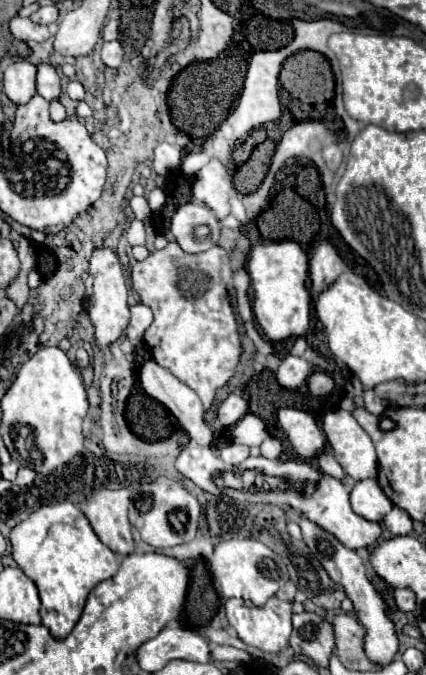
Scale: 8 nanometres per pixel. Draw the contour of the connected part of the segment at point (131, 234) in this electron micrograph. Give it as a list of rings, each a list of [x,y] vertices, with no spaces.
[[[132,219],[126,231],[126,239],[130,245],[146,245],[146,229],[144,223],[138,219]]]

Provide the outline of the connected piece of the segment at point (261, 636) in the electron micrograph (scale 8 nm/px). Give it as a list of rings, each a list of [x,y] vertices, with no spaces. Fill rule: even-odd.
[[[270,597],[266,605],[262,607],[246,607],[242,603],[226,601],[226,615],[230,627],[238,633],[238,637],[252,647],[258,647],[260,651],[266,653],[278,653],[284,647],[288,647],[288,637],[292,633],[292,601],[282,601],[278,597]]]

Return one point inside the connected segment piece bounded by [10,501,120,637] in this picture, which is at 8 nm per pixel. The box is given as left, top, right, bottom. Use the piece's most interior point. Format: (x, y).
(56, 547)

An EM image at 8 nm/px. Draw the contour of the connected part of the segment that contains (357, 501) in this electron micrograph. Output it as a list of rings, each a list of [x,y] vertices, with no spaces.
[[[376,479],[358,481],[350,493],[350,503],[354,513],[368,521],[382,521],[382,517],[392,509],[392,501],[384,495]]]

